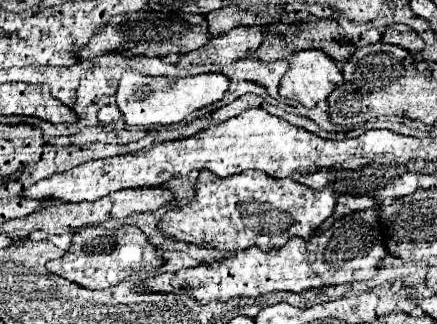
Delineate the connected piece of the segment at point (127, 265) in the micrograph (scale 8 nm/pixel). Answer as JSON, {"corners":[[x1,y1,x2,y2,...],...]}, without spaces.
{"corners":[[120,225,116,229,106,229,106,227,78,229,72,237,70,249,60,259,50,261,46,267,50,273,66,277,86,289,108,289,132,275,152,273,162,265,164,259,158,257,156,247,150,243,150,239,144,235,140,227]]}

